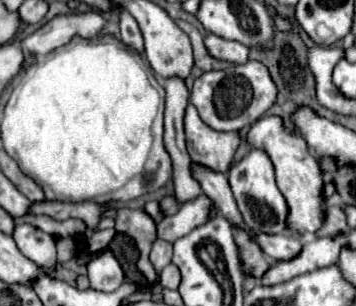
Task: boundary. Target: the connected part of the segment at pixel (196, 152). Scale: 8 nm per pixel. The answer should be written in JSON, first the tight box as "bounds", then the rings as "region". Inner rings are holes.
{"bounds":[185,104,239,172],"region":[[[189,104],[185,112],[185,140],[191,160],[213,172],[229,172],[233,156],[239,148],[237,132],[215,132],[211,130]]]}

